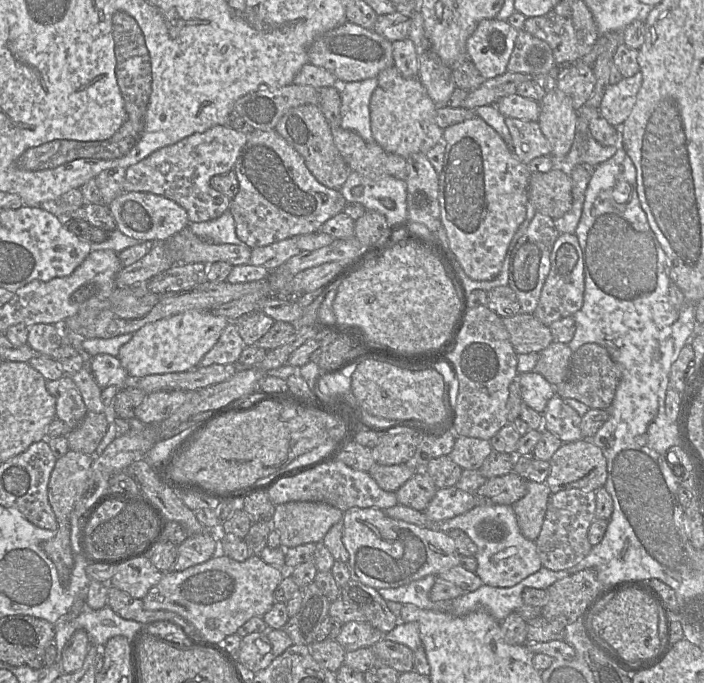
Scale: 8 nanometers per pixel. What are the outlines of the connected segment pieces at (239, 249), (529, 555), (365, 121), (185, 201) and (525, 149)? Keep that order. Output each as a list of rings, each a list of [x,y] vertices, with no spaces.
[[[189,225],[170,237],[166,243],[175,264],[227,262],[232,266],[249,264],[252,249],[245,243],[213,244],[205,242],[189,229]]]
[[[401,504],[383,511],[390,518],[415,524],[422,528],[444,532],[453,529],[464,531],[477,546],[475,573],[485,585],[512,587],[542,567],[536,542],[527,539],[522,534],[512,505],[477,505],[464,514],[439,522],[430,522],[423,511]]]
[[[377,78],[343,82],[335,87],[340,93],[341,127],[360,135],[365,141],[375,141],[371,130],[370,99],[377,87]]]
[[[226,125],[192,134],[128,167],[123,191],[149,192],[171,199],[186,210],[192,223],[214,220],[229,210],[231,199],[212,188],[210,181],[216,175],[233,170],[247,139],[248,131]]]
[[[505,117],[512,138],[512,150],[517,158],[528,165],[534,158],[550,156],[551,146],[538,122]]]

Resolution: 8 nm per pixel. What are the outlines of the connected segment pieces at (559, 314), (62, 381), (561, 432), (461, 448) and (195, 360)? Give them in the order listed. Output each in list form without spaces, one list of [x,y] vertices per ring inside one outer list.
[[[560,234],[550,255],[551,269],[543,285],[534,316],[544,325],[550,326],[562,318],[573,316],[584,301],[584,260],[576,235]]]
[[[64,375],[60,379],[47,381],[46,388],[56,399],[56,418],[72,429],[77,427],[88,409],[71,376]]]
[[[559,395],[553,396],[543,412],[543,428],[554,433],[563,443],[583,439],[580,416]]]
[[[457,436],[449,457],[463,470],[478,470],[492,451],[489,440]]]
[[[187,310],[145,324],[133,333],[129,342],[121,346],[117,358],[129,376],[186,372],[198,366],[229,322],[229,319],[208,310]]]

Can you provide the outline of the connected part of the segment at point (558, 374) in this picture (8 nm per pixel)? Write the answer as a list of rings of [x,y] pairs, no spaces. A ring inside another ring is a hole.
[[[553,341],[539,352],[533,371],[541,374],[550,384],[556,386],[568,377],[572,354],[567,344]]]

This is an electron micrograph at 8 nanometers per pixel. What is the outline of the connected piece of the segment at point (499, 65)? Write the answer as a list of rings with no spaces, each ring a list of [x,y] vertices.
[[[484,19],[466,42],[470,60],[485,78],[494,78],[507,71],[519,30],[508,21]]]

